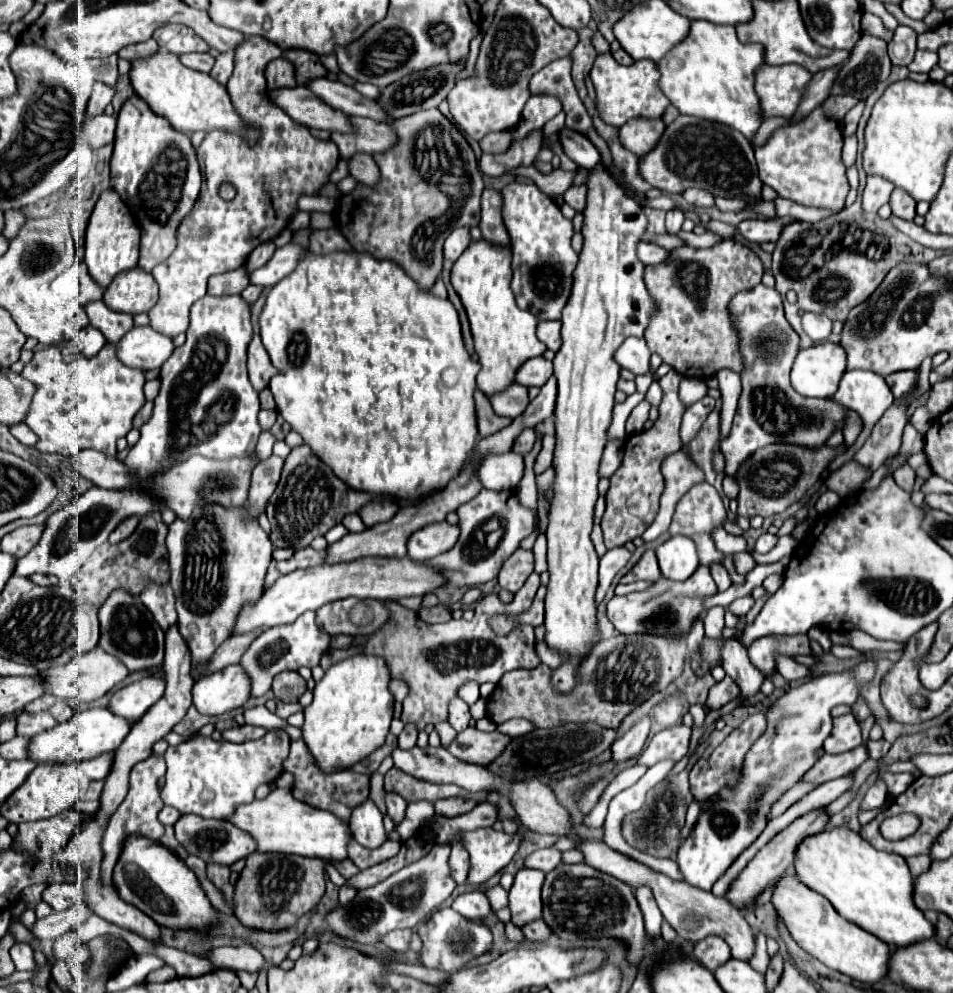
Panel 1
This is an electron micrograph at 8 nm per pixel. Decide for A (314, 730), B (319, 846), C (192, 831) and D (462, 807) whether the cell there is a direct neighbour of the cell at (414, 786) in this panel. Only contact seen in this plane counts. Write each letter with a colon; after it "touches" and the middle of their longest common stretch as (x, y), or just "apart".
A: apart
B: apart
C: apart
D: touches (458, 796)

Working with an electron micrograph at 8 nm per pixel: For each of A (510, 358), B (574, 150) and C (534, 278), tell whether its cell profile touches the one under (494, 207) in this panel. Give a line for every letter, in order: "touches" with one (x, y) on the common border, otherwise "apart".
A: touches (494, 242)
B: apart
C: touches (502, 217)

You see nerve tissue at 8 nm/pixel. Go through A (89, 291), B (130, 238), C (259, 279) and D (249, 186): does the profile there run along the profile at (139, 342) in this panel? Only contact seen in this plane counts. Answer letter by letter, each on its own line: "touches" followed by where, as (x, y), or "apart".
A: apart
B: apart
C: apart
D: touches (160, 332)

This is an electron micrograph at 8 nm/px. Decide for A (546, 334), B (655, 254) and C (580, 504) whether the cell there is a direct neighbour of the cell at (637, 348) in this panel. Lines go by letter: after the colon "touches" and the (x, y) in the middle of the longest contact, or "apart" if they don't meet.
A: apart
B: apart
C: touches (620, 345)

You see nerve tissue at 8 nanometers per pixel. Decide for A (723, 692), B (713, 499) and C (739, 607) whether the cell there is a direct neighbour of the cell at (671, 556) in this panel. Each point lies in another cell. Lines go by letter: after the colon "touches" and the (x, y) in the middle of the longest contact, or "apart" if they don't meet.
A: apart
B: touches (692, 540)
C: apart

